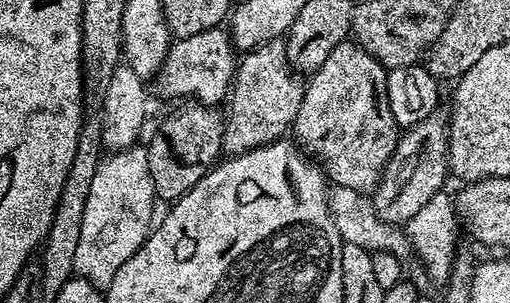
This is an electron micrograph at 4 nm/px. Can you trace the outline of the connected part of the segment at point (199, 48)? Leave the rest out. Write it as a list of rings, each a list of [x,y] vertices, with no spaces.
[[[217,26],[192,37],[175,38],[166,51],[162,68],[156,76],[156,84],[159,93],[166,99],[193,97],[200,103],[218,105],[222,98],[223,102],[231,94],[235,74],[236,48],[229,30]]]

